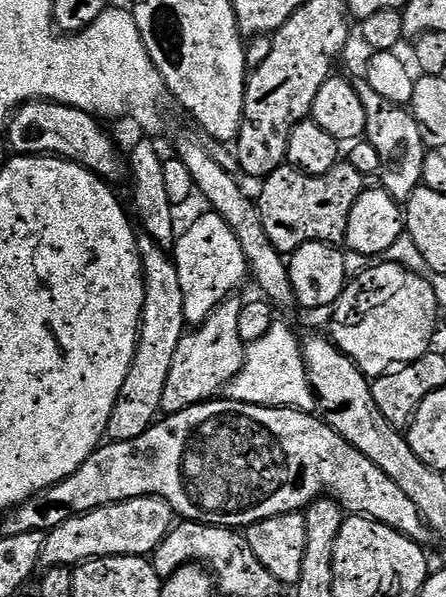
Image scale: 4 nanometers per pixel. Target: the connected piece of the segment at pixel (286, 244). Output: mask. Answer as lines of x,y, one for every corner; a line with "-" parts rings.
284,164
262,179
261,186
263,191
260,192
259,198
257,197
261,224
265,228
265,236
269,236
269,240
284,256
293,255
296,250
310,242
339,244
337,242
344,241
348,237
347,225
350,213
365,189
365,183
359,175
358,168
346,166
346,164
334,166
332,170
324,174
303,174
294,166

